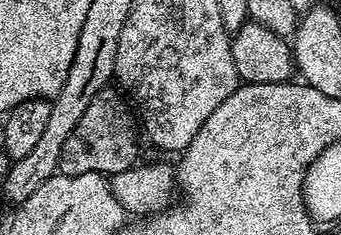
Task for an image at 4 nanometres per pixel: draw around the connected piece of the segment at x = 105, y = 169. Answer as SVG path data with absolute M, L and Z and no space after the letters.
M106 87L88 104L83 118L76 124L75 131L68 136L67 143L60 152L60 174L80 176L92 171L94 174L109 176L137 165L140 150L138 124L131 105L117 93L119 94L119 91L115 87Z

